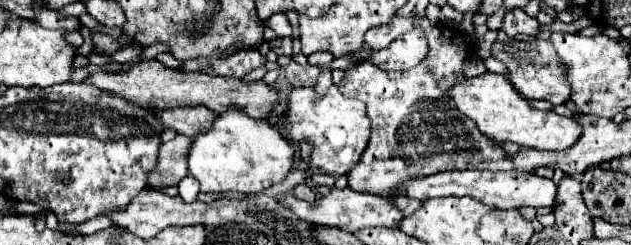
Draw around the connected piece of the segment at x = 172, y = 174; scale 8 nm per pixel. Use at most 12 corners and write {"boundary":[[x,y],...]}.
{"boundary":[[191,137],[163,143],[147,185],[165,189],[187,175]]}

